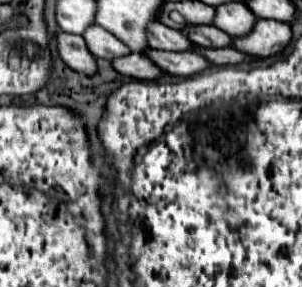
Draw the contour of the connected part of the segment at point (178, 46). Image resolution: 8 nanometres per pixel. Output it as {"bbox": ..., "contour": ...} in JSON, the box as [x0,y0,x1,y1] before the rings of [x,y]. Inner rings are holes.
{"bbox":[148,22,194,52],"contour":[[[160,22],[150,24],[148,44],[154,50],[168,50],[168,52],[186,52],[186,50],[194,48],[192,40],[184,32],[168,28],[168,26],[160,24]]]}

